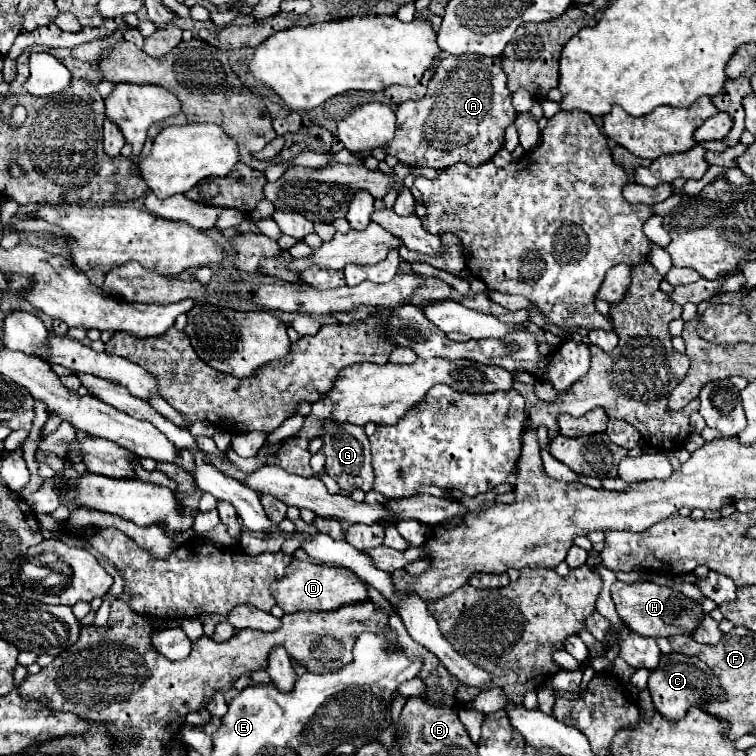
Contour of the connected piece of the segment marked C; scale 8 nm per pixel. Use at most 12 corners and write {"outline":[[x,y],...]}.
{"outline":[[660,657],[648,689],[656,711],[682,719],[724,693],[706,663]]}

